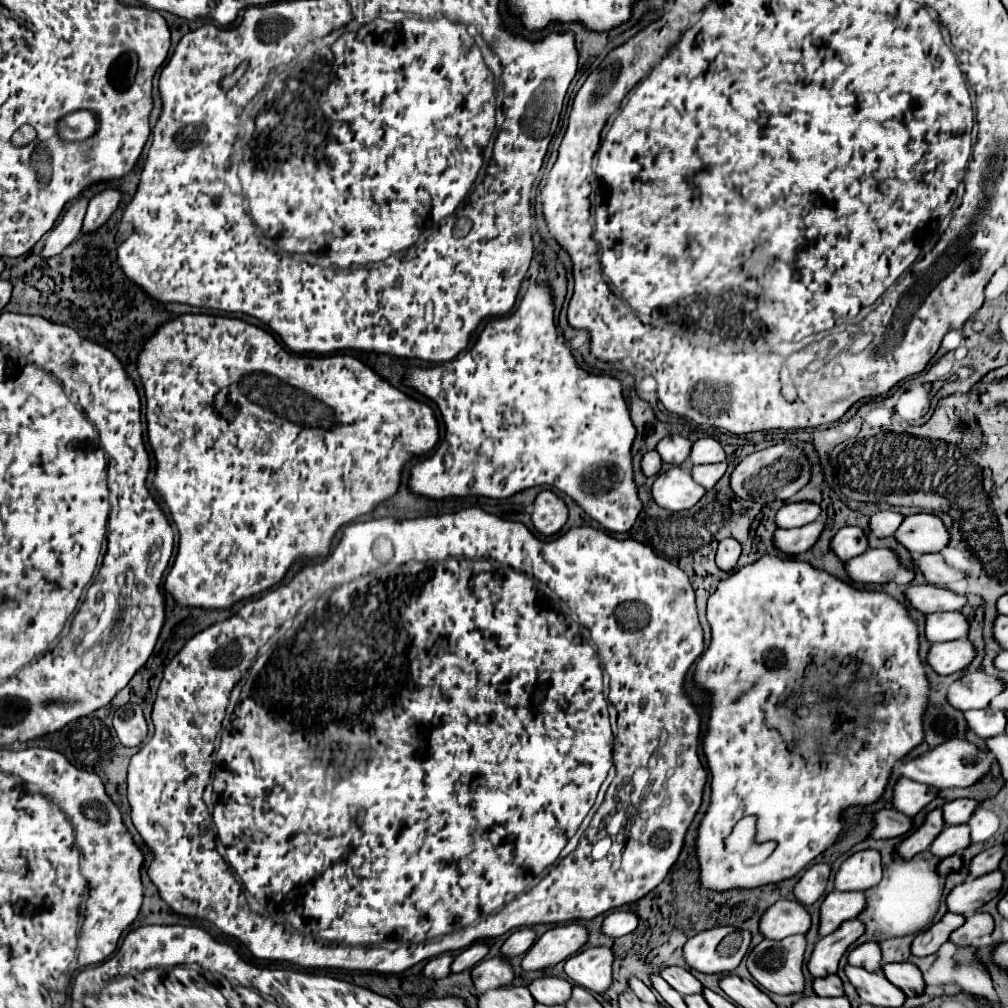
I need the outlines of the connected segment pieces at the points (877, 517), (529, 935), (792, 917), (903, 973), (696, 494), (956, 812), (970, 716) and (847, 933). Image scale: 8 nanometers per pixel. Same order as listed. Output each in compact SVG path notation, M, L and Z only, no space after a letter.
M881 511L875 513L871 517L871 531L877 537L889 537L897 531L897 527L903 523L903 515L901 513L893 513L893 511Z
M523 927L523 929L509 935L509 939L505 941L501 951L503 951L505 957L515 957L515 955L521 955L521 953L527 953L529 947L535 943L535 939L537 939L535 931L529 929L529 927Z
M777 901L765 911L759 925L767 939L785 939L789 935L807 933L811 929L811 915L799 901Z
M889 963L883 967L883 975L891 983L901 987L907 993L907 997L915 997L925 991L923 973L913 963Z
M671 467L665 473L659 473L653 483L655 503L669 511L689 509L703 495L705 495L705 489L699 483L695 483L693 477L681 467Z
M955 799L951 803L943 805L943 817L947 825L961 825L961 823L969 823L971 815L975 813L975 809L979 807L977 801L973 799Z
M993 707L977 709L977 711L965 711L965 719L967 719L969 727L981 739L989 739L993 735L1005 733L1005 725L1007 725L1007 715L999 709L993 709Z
M851 919L843 923L835 933L823 937L807 963L813 977L827 977L839 971L839 961L845 951L865 933L865 923L859 919Z

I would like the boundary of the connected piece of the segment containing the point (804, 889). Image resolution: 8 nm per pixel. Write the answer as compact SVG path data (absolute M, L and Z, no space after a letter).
M815 863L813 867L809 867L803 877L799 879L799 883L795 885L795 897L803 903L803 905L813 905L817 899L823 897L827 881L831 875L831 867L825 863Z

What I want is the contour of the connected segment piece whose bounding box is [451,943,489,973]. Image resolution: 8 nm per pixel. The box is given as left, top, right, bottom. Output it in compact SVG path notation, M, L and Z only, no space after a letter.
M475 943L475 945L463 949L463 951L455 957L455 961L453 961L453 965L451 965L451 971L453 971L453 973L461 973L461 971L465 971L465 969L475 967L479 961L483 961L483 957L485 957L487 953L489 953L489 945L485 945L485 943Z

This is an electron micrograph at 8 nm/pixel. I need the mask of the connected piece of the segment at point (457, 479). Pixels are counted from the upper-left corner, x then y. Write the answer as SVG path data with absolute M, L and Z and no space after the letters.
M535 283L535 285L529 285L519 307L515 309L515 313L511 315L505 315L505 317L499 317L499 319L493 319L489 321L483 331L477 335L477 341L471 349L459 353L459 357L447 361L447 363L441 363L439 367L429 367L429 369L423 369L423 367L407 367L403 371L403 383L411 389L415 389L417 393L425 395L427 399L431 399L439 411L441 411L441 417L443 417L443 423L445 423L445 437L443 441L437 445L437 451L415 463L411 467L411 475L409 475L409 491L413 495L421 495L421 497L427 497L427 499L445 499L445 497L469 497L469 495L475 495L475 497L491 497L491 499L507 499L515 493L521 493L529 487L535 487L535 485L551 485L559 491L563 491L567 497L571 497L591 519L595 519L603 529L607 531L613 531L613 533L621 533L621 531L629 531L641 511L641 499L637 495L637 485L635 485L635 479L633 479L633 457L631 457L631 445L633 445L633 439L637 435L637 429L633 427L633 421L629 417L629 409L627 409L627 403L625 403L625 397L623 397L623 385L619 379L615 377L609 377L609 375L593 375L589 371L585 371L573 357L571 349L557 337L557 329L555 329L555 321L553 321L553 313L555 313L555 305L553 305L553 293L551 293L551 287L549 285L543 285L543 283Z

